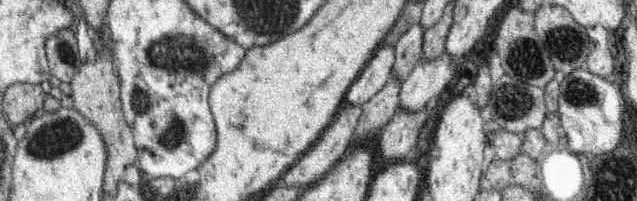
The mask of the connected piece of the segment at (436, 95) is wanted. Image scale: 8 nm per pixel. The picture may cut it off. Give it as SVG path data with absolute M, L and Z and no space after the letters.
M444 52L436 59L432 61L421 62L415 66L413 72L410 76L402 82L400 86L400 104L398 108L406 109L406 111L419 111L423 109L428 104L436 104L442 98L442 94L446 92L446 88L452 84L456 83L456 78L458 78L458 66L454 66L457 60L453 60L454 56Z

